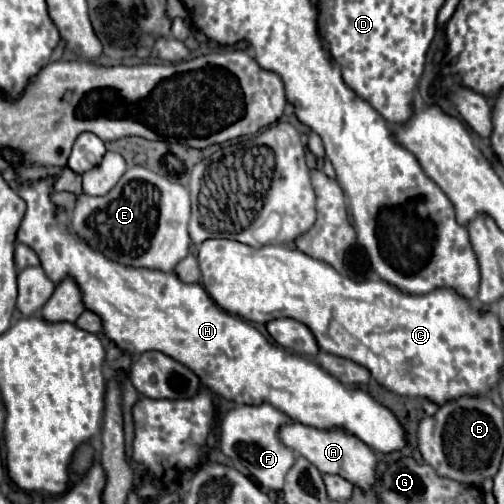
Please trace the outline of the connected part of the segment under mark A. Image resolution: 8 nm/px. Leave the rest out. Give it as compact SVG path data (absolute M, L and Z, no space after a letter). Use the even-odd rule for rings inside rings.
M291 422L279 428L279 440L287 448L307 458L311 464L315 464L323 474L339 474L363 490L375 484L375 466L377 466L375 452L365 442L357 440L357 436L353 436L351 432L345 432L343 428L321 430L321 428L305 426L301 422Z

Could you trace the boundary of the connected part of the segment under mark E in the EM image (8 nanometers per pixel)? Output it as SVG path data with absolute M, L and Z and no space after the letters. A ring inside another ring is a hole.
M131 166L121 180L105 196L85 196L77 198L77 204L71 212L71 230L87 242L93 250L105 254L109 260L119 262L131 268L149 268L161 272L173 272L177 262L183 260L189 252L189 192L179 182L171 182L143 166Z

